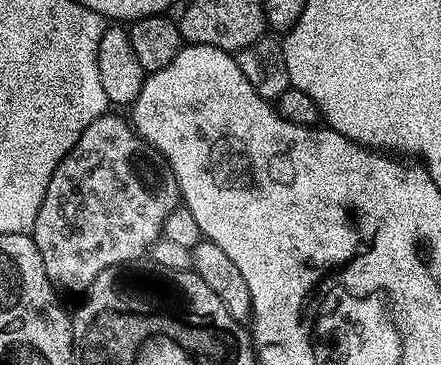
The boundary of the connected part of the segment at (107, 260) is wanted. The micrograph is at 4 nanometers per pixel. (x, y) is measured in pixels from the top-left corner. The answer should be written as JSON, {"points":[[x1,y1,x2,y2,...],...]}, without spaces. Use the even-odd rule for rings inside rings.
{"points":[[106,112,82,132,75,144,75,148,71,148,67,152,67,156,63,156,63,160,55,168,55,172,51,176,51,184,47,184,47,196,43,196,43,204,39,204,39,216,35,216,31,237,35,248,39,248,39,256,43,256,43,268,47,272,49,279,52,280,54,287,60,288,62,291,65,289,85,292,93,285,94,280,99,276,99,272,124,262,138,261,144,255,141,253,144,250,146,253,153,243,162,237,161,229,163,224,167,220,167,216,171,216,171,212,178,204,179,191,177,189,177,180,168,162,158,154,155,147,148,145,145,139,138,135,137,131,126,119,124,122,123,119,116,118,113,112]]}

